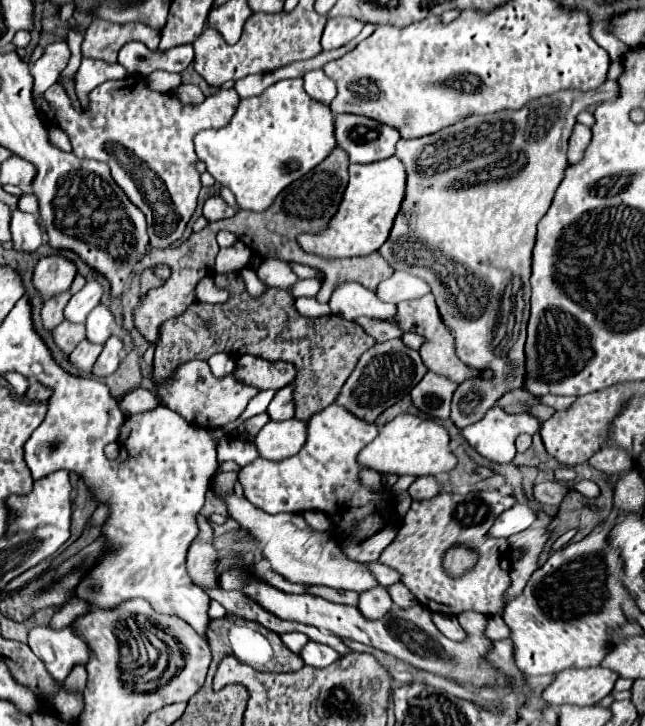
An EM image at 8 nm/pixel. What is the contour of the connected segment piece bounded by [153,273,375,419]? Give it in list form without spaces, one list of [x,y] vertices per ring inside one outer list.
[[[235,273],[231,275],[215,275],[215,285],[221,289],[229,291],[227,303],[221,305],[207,305],[201,301],[195,301],[183,315],[165,321],[159,327],[159,339],[155,345],[155,359],[153,359],[153,381],[165,383],[171,381],[177,367],[181,363],[199,359],[207,361],[213,353],[229,353],[231,357],[239,355],[255,355],[267,361],[287,361],[293,363],[297,369],[297,377],[291,385],[295,385],[295,417],[297,419],[309,419],[313,413],[325,409],[335,401],[339,395],[339,389],[343,381],[349,377],[353,371],[357,359],[375,343],[373,337],[369,337],[363,327],[359,327],[355,321],[345,321],[339,315],[327,315],[327,317],[301,317],[297,309],[293,307],[293,295],[289,291],[279,291],[279,289],[267,289],[267,293],[259,299],[253,299],[245,289],[243,289],[243,279]]]

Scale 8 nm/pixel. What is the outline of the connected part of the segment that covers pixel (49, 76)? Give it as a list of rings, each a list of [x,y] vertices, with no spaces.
[[[57,41],[45,47],[43,55],[39,57],[39,61],[31,67],[31,75],[35,79],[35,87],[33,87],[33,99],[41,97],[61,75],[61,71],[65,69],[67,61],[69,61],[69,47],[65,41]]]

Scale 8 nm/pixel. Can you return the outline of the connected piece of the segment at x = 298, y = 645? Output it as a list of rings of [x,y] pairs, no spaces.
[[[285,633],[285,635],[281,635],[281,639],[283,639],[285,647],[295,653],[299,653],[303,649],[303,645],[309,641],[303,633]]]

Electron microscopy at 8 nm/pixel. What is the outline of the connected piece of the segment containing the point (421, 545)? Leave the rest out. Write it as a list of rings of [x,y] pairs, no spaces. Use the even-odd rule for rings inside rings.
[[[477,491],[469,495],[439,493],[429,501],[413,501],[405,515],[397,537],[385,547],[379,561],[399,571],[403,585],[415,595],[417,603],[431,609],[433,613],[459,615],[463,611],[477,611],[483,615],[495,615],[503,611],[501,595],[511,585],[511,551],[507,539],[487,537],[487,529],[495,517],[515,503],[513,495],[501,495],[499,491]],[[453,545],[467,545],[477,553],[473,569],[459,577],[451,577],[443,567],[443,557]]]

